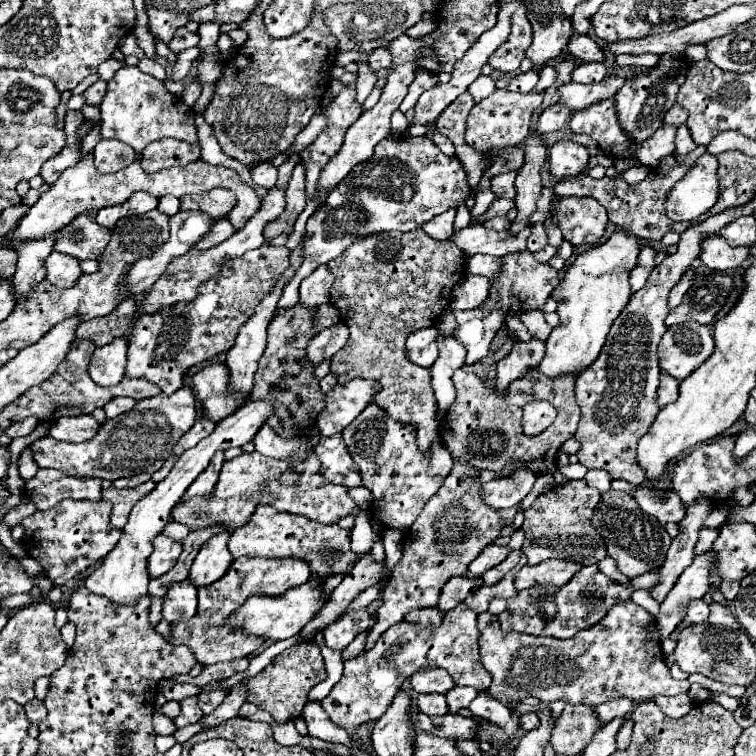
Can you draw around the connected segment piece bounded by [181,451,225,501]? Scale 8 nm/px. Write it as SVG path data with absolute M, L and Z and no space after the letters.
M223 451L215 453L213 459L211 459L211 463L209 463L209 467L207 467L207 471L203 471L203 475L199 475L199 479L195 479L195 483L191 483L191 489L187 489L187 493L183 495L181 501L187 501L187 499L191 499L191 497L195 497L195 495L213 493L215 483L217 483L217 479L219 479L219 471L221 471L223 461L225 461Z

